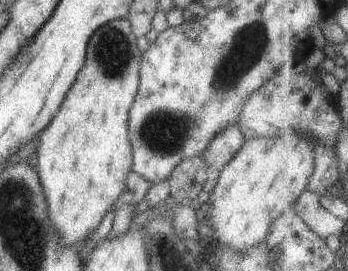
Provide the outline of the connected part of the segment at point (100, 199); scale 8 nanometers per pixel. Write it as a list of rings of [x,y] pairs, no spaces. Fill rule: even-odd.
[[[127,18],[114,19],[99,26],[88,39],[82,68],[68,89],[58,112],[39,134],[35,169],[46,197],[50,222],[61,245],[88,238],[124,191],[123,181],[131,170],[127,118],[137,93],[141,53]]]

